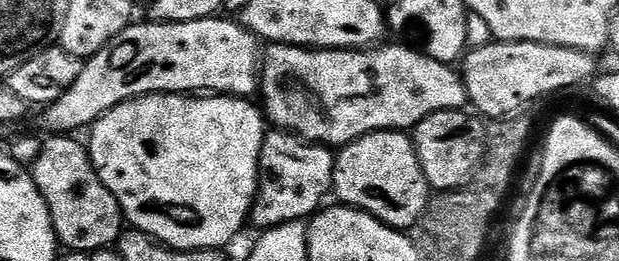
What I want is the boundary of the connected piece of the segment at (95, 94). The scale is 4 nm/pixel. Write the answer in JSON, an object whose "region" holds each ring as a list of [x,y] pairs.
{"region":[[[212,18],[210,20],[194,20],[180,24],[147,24],[132,23],[113,42],[92,56],[79,68],[75,84],[50,101],[42,109],[43,124],[51,134],[75,134],[78,128],[86,129],[100,120],[106,112],[111,112],[119,104],[127,100],[136,100],[138,96],[154,96],[156,94],[218,94],[220,96],[238,96],[251,98],[259,92],[261,75],[260,41],[243,27],[238,19]]]}

